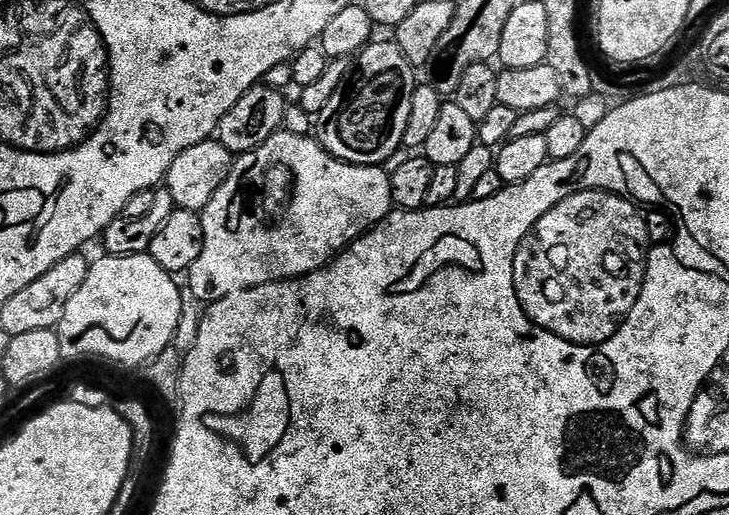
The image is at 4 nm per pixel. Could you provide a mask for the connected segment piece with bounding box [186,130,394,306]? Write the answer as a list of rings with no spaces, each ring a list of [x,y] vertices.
[[[275,132],[262,146],[233,159],[226,182],[218,186],[214,198],[204,207],[200,217],[204,235],[202,254],[198,254],[198,262],[188,269],[186,286],[194,290],[194,298],[198,298],[201,305],[207,306],[247,288],[308,276],[324,267],[369,228],[381,224],[393,208],[390,175],[383,167],[347,164],[331,156],[319,139],[311,135]]]

